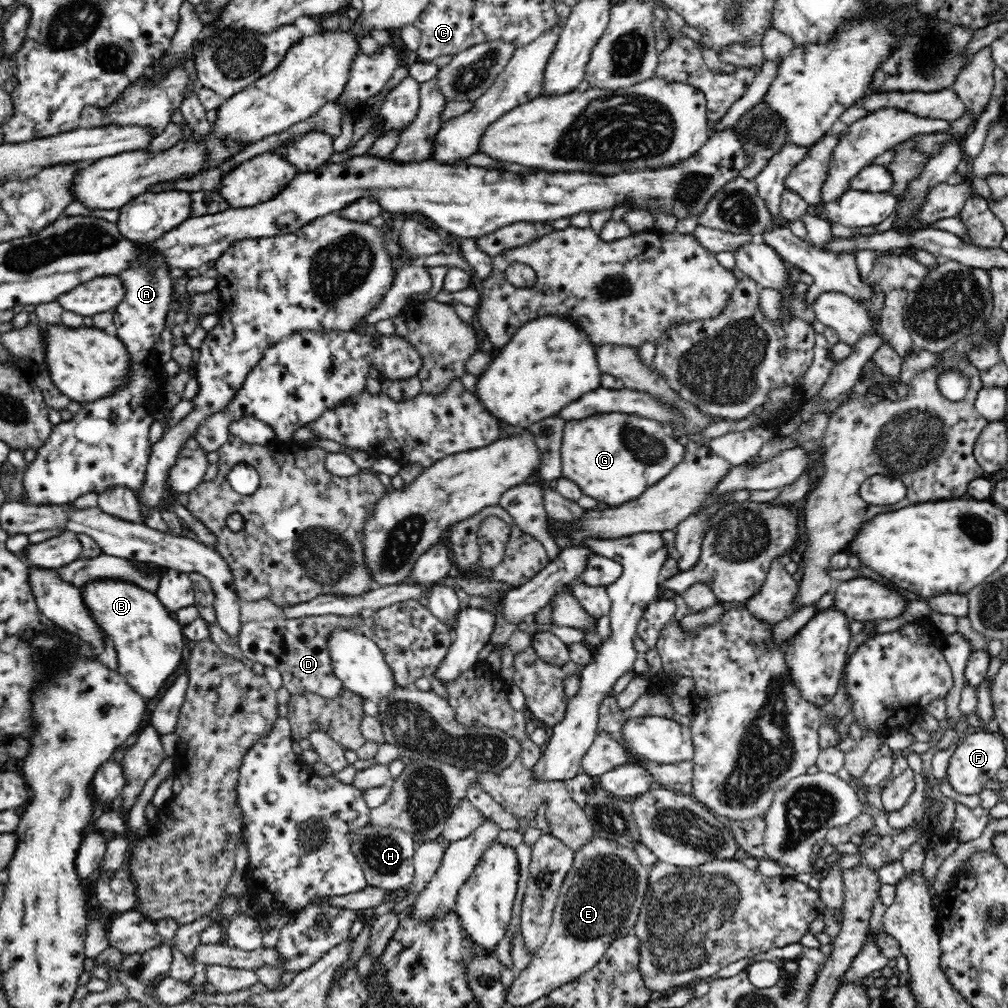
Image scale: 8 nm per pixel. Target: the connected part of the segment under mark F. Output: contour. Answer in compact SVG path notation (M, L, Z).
M976 732L962 738L956 749L949 757L946 769L946 781L951 788L961 795L980 794L986 784L996 772L1004 766L1006 760L1006 740L1004 734L986 734L986 732Z

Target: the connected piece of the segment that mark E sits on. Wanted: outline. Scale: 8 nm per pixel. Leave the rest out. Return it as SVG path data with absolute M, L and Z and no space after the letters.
M594 833L593 840L573 856L573 866L558 890L544 944L505 988L506 1005L532 1004L551 990L572 982L590 970L617 938L633 932L649 883L648 868L642 866L635 850Z

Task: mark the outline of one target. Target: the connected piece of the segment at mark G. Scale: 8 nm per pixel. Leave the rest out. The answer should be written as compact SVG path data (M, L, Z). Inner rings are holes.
M619 412L595 414L582 420L566 421L561 473L576 483L582 494L616 509L636 501L649 486L670 474L683 461L686 452L685 446L656 420Z

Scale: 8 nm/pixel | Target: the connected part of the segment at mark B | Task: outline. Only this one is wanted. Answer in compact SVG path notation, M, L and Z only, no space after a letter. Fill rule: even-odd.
M104 579L104 582L94 582L81 588L83 602L92 612L98 625L102 627L117 651L117 671L122 678L138 693L146 704L158 696L164 682L176 672L182 662L182 651L187 643L180 625L170 611L160 602L156 594L142 590L134 584L127 584L118 579Z

